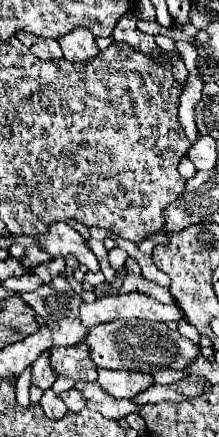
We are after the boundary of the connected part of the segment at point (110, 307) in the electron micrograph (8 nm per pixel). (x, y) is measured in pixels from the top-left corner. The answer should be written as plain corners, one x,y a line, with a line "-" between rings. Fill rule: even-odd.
131,292
131,294
109,294
97,298
93,304
81,306
81,320
87,328
111,322
111,320
129,320
129,318
143,318
143,320
175,320
183,318
177,304
161,304
145,294

